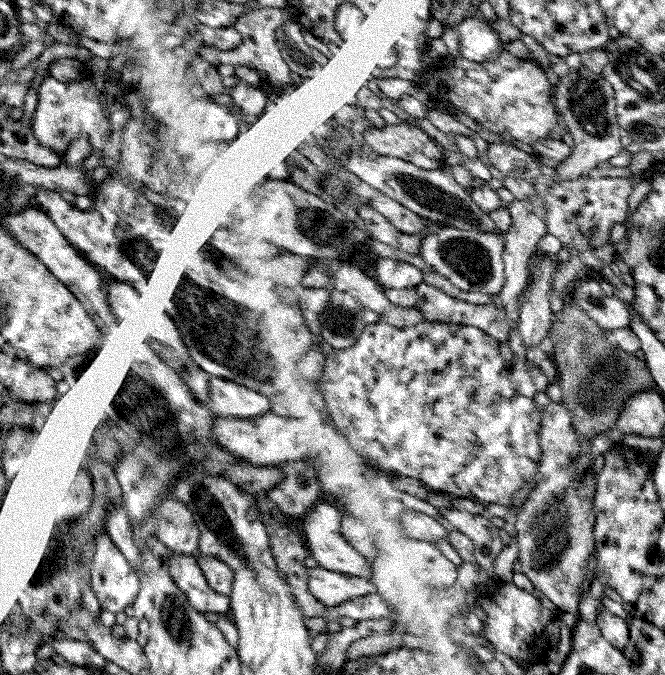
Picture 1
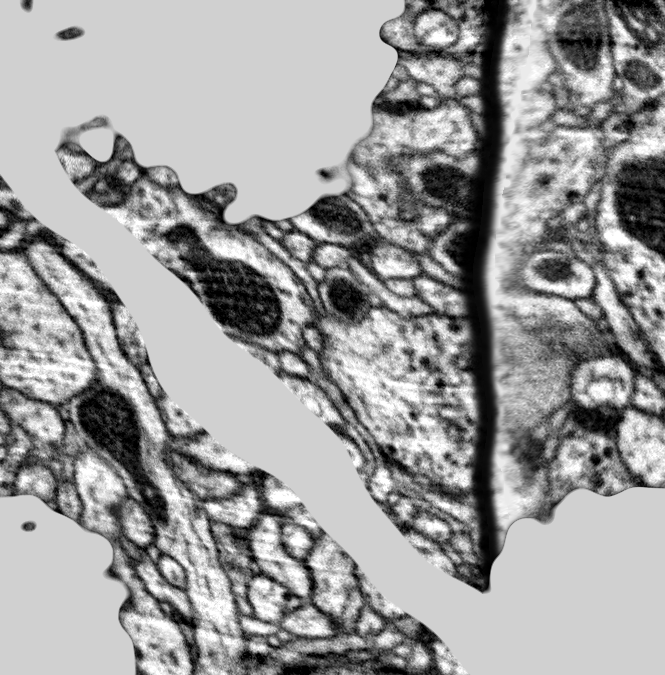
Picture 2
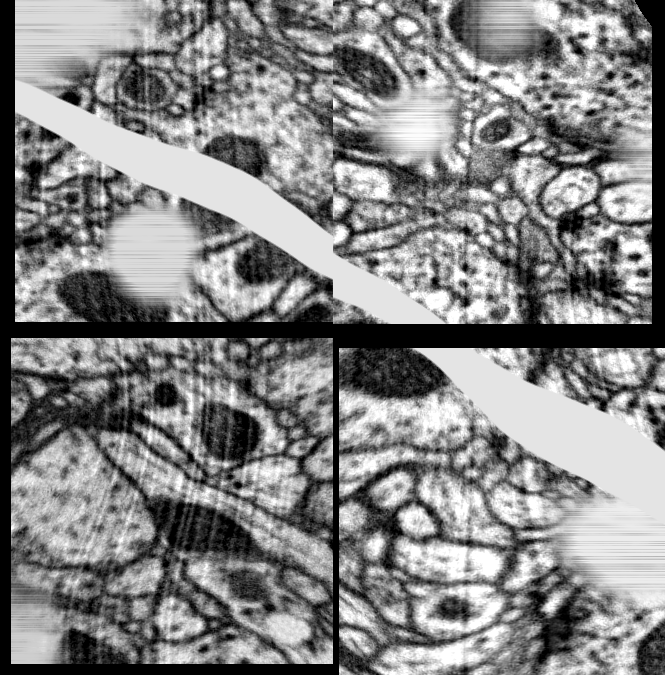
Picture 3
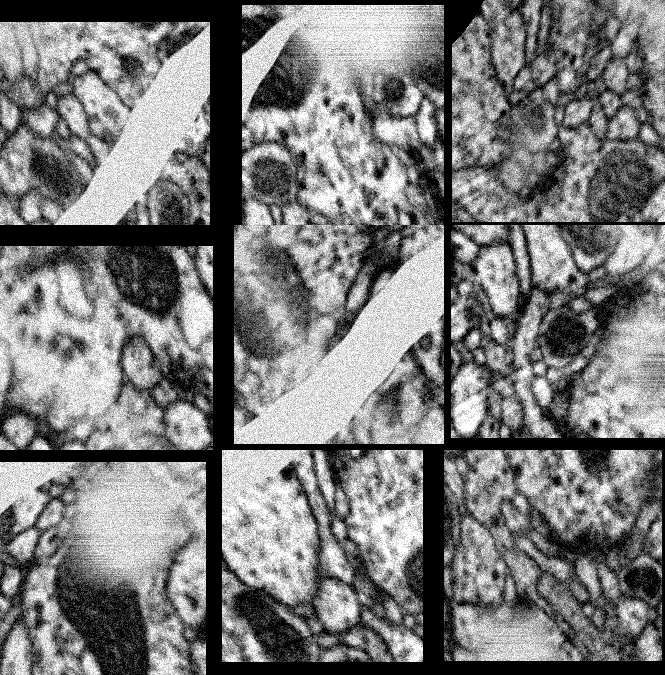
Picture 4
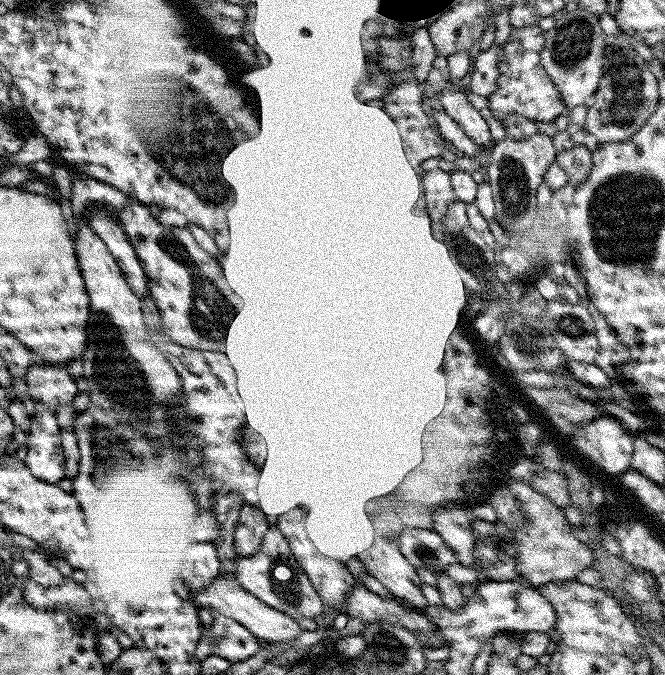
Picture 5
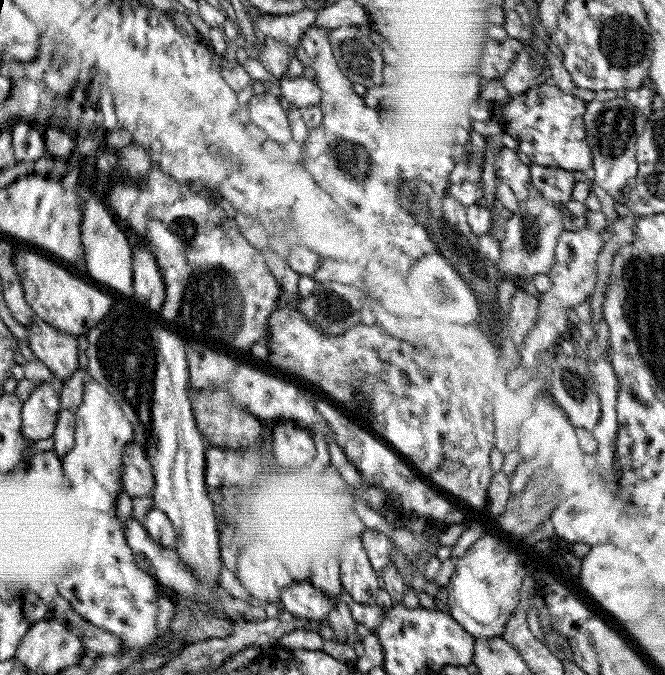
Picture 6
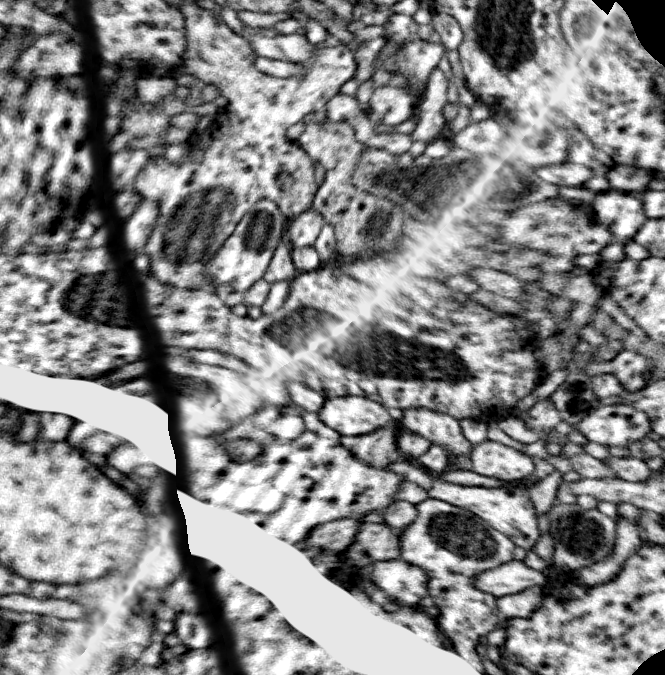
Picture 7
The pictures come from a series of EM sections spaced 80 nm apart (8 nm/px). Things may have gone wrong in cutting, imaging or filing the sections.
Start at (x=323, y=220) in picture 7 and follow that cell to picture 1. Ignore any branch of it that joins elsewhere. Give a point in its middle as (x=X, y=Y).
(x=392, y=273)

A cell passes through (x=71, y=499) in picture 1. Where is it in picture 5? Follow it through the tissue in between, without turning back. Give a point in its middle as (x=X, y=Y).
(x=46, y=461)

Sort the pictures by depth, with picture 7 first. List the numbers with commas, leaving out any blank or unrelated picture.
7, 4, 5, 3, 6, 2, 1

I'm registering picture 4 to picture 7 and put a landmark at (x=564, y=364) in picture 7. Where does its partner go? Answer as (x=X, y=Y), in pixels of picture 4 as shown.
(x=606, y=570)

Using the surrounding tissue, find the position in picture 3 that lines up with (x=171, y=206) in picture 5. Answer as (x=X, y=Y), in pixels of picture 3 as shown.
(x=148, y=360)

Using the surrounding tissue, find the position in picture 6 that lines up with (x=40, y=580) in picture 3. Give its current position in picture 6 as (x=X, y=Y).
(x=2, y=262)

